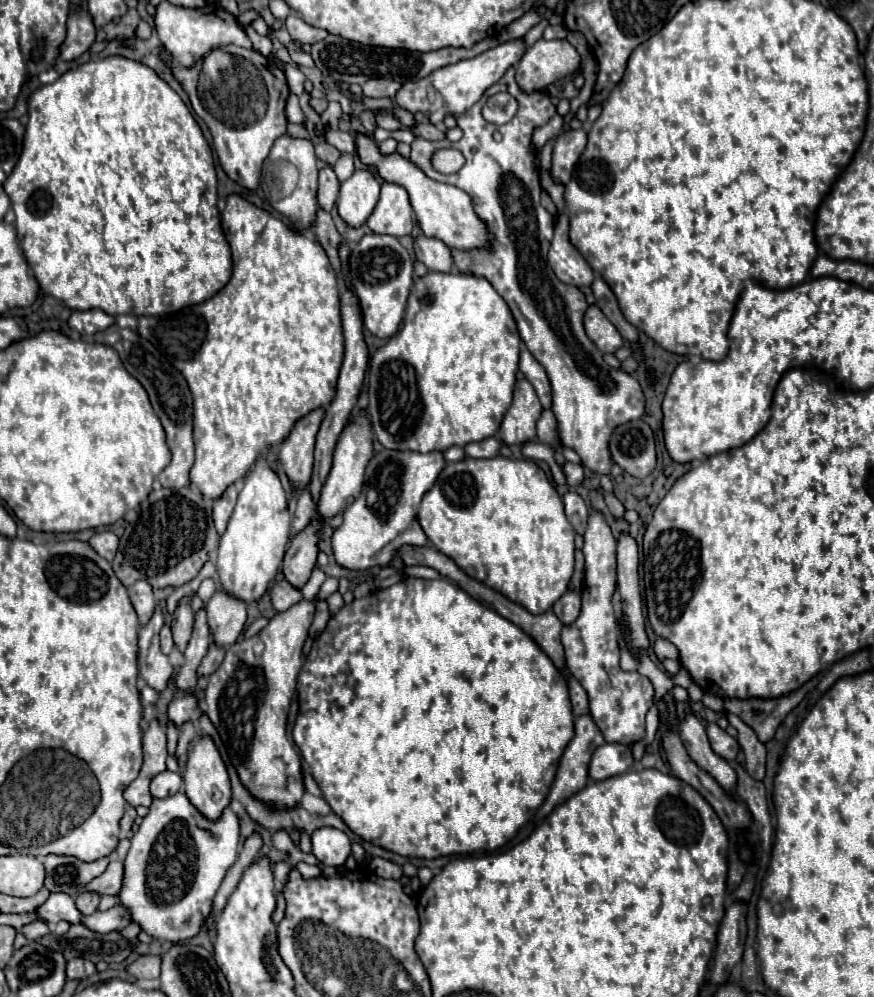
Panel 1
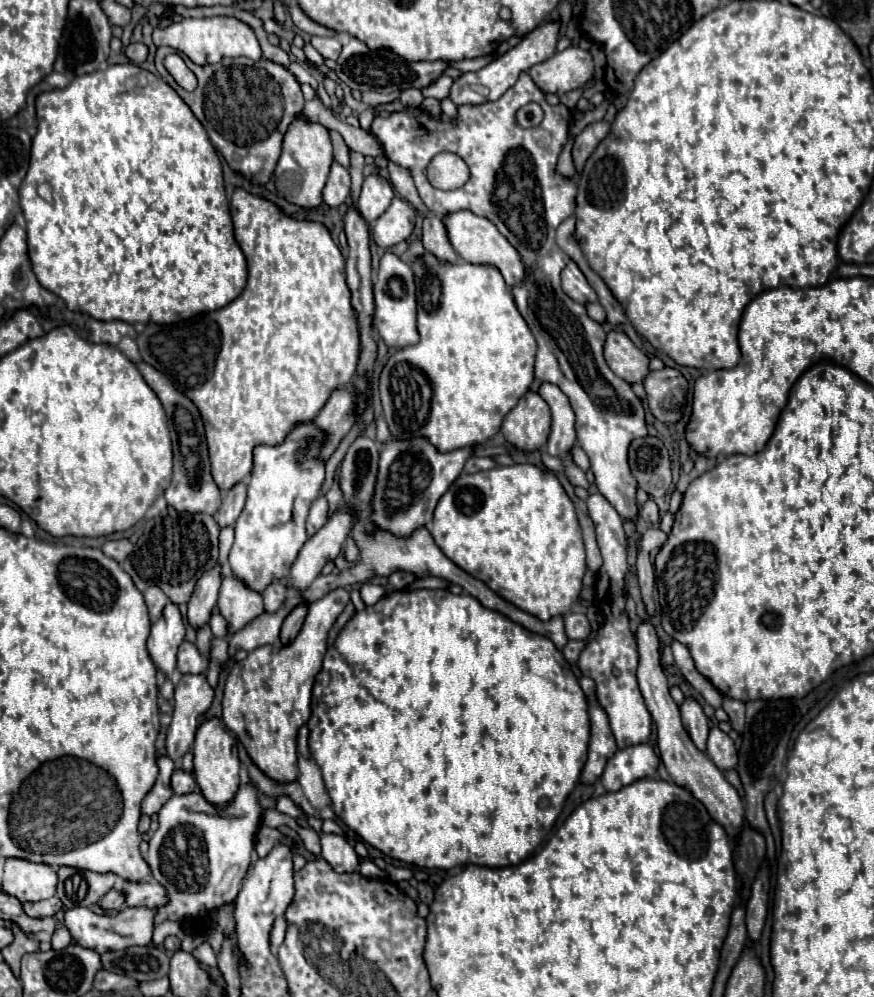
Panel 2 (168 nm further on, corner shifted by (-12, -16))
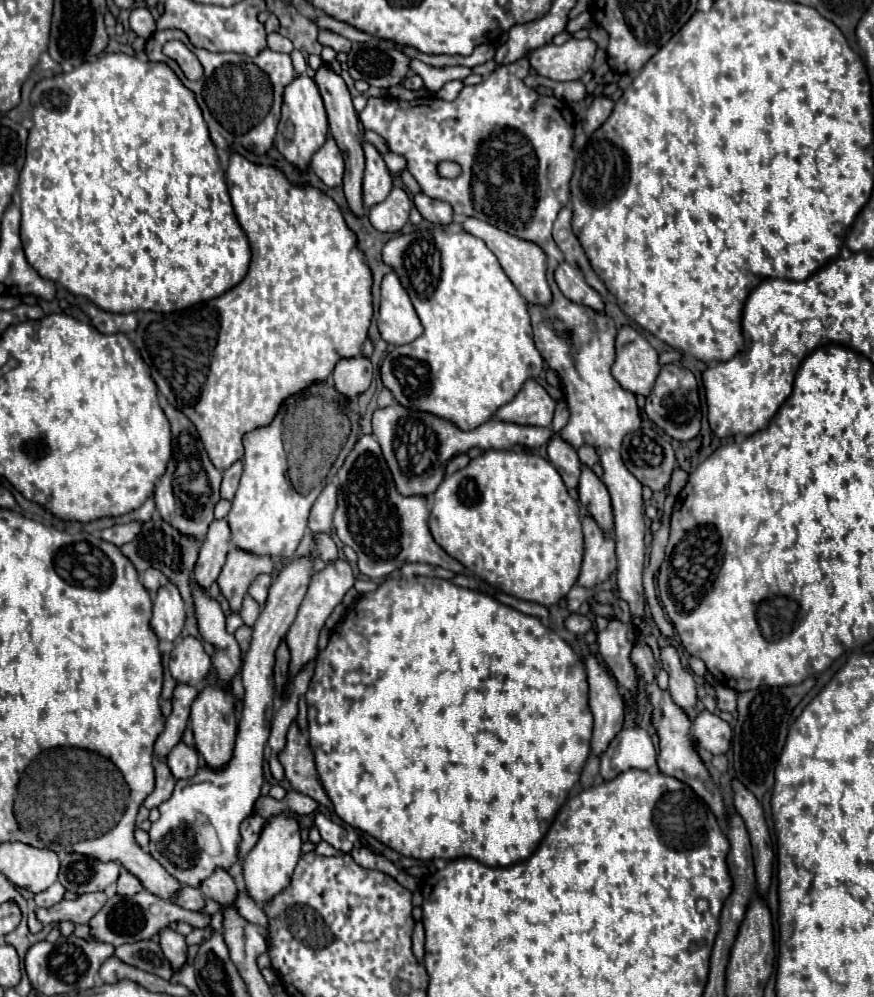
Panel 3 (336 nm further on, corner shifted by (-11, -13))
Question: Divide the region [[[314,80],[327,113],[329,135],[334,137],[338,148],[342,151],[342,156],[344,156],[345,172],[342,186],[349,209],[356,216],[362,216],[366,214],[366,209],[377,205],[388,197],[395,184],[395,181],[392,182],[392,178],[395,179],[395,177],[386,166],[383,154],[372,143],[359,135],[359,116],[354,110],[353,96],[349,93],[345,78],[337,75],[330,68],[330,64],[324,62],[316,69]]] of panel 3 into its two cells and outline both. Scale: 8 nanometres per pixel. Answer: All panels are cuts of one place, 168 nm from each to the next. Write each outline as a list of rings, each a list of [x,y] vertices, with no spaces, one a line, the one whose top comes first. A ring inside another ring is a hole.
[[[327,62],[322,63],[322,65],[316,69],[314,80],[320,91],[320,96],[323,99],[327,113],[329,135],[334,137],[338,148],[342,151],[342,156],[344,156],[345,172],[342,186],[349,204],[349,209],[356,216],[362,216],[366,214],[366,207],[363,206],[362,200],[362,181],[366,159],[360,141],[361,136],[359,135],[358,129],[359,116],[357,111],[354,110],[353,96],[349,93],[345,78],[341,75],[337,75]]]
[[[361,137],[360,141],[366,159],[362,181],[362,200],[363,206],[369,209],[388,197],[395,184],[392,178],[395,179],[395,177],[386,166],[383,154],[365,138]]]

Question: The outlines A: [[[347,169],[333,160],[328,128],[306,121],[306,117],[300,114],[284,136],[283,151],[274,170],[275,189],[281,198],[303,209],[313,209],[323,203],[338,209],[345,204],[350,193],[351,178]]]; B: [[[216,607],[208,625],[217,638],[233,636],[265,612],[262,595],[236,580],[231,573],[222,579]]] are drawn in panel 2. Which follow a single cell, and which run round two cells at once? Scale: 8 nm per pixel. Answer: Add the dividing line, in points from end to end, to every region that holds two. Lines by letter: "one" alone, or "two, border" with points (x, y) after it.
A: two, border (333, 160), (322, 188), (322, 200), (324, 202)
B: two, border (216, 611), (220, 613), (225, 621), (227, 636)

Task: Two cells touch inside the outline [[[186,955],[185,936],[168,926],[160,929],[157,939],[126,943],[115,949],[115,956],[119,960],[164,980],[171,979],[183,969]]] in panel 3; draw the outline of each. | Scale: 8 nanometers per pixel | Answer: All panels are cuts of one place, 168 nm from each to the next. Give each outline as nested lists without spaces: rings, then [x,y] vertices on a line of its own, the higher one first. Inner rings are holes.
[[[164,926],[160,929],[157,939],[166,960],[170,961],[174,971],[181,971],[187,960],[185,936],[172,929],[172,927]]]
[[[151,938],[116,946],[115,956],[127,965],[133,965],[134,968],[153,973],[154,976],[164,980],[171,979],[176,973],[170,961],[166,960],[158,939]]]

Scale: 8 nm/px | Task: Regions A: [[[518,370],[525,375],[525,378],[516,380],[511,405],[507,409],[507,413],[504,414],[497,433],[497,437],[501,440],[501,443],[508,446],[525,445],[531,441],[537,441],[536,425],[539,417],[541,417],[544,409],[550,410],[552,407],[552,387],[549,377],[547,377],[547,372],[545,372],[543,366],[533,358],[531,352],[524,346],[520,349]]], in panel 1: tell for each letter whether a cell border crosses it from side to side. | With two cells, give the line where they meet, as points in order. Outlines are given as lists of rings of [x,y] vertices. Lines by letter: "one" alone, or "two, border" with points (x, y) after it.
A: two, border (524, 378), (534, 389), (543, 409)

